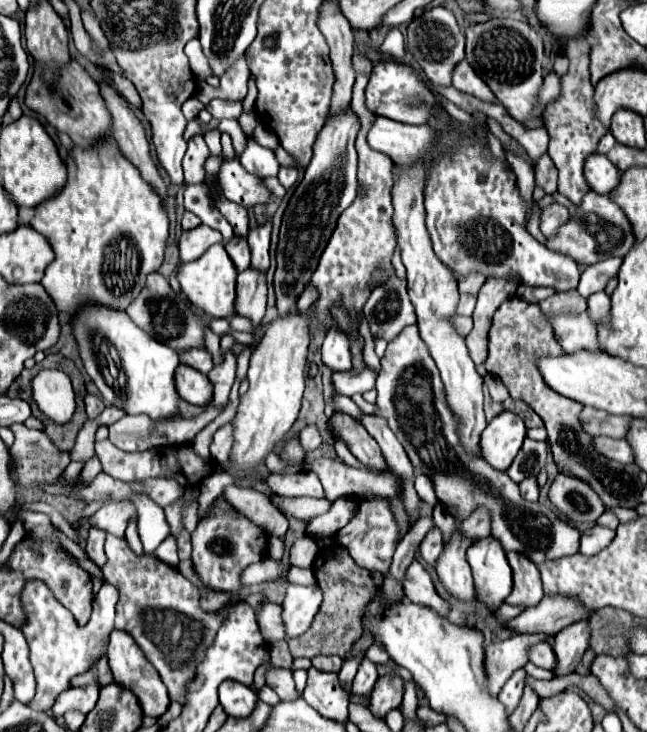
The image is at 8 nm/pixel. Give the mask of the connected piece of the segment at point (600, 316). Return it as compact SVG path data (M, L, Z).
M598 291L592 297L588 297L588 311L596 323L600 323L600 321L604 321L604 317L608 317L608 301L610 301L610 297L604 291Z

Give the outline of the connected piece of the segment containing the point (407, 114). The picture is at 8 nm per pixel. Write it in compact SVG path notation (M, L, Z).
M386 61L378 63L372 71L370 83L366 87L366 107L374 115L382 115L400 123L412 123L420 125L426 123L432 117L432 109L436 105L436 95L420 81L420 77L412 71L410 65L398 63L398 61Z

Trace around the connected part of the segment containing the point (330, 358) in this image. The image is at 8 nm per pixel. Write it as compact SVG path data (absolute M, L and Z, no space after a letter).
M328 331L324 343L322 343L322 363L332 371L348 371L352 367L350 363L350 345L344 333L340 331Z

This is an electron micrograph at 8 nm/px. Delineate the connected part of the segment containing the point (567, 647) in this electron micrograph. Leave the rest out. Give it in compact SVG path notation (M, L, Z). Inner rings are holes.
M586 619L570 625L568 629L562 629L556 635L556 645L554 645L554 653L556 653L554 673L556 675L574 673L574 669L582 661L584 651L588 649L588 637L590 637L590 631L588 631Z

